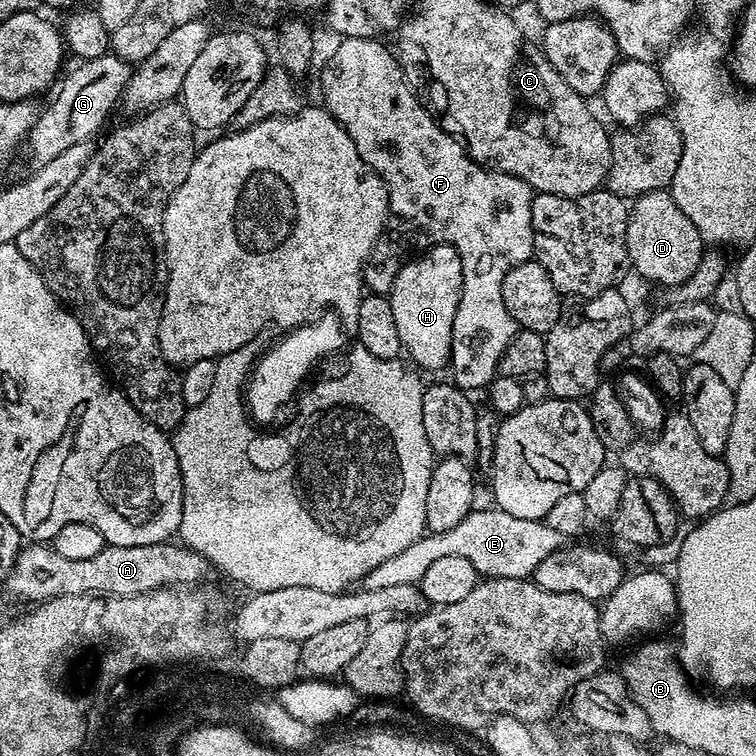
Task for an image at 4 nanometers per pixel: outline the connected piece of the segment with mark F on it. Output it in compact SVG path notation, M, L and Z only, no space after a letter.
M345 36L339 43L320 76L320 88L324 91L322 104L348 131L354 146L358 146L358 154L362 154L362 162L370 165L384 179L388 191L388 223L382 235L376 239L368 263L364 265L364 287L372 294L386 294L394 286L394 278L400 267L408 263L417 250L433 244L454 246L462 258L464 285L458 310L454 314L451 379L456 387L465 390L487 389L500 371L500 359L506 346L510 346L518 331L514 318L510 318L510 310L506 310L506 302L502 302L502 282L510 269L534 256L532 187L522 182L522 178L477 164L457 137L456 141L446 129L439 128L435 118L412 93L404 77L403 66L380 38Z

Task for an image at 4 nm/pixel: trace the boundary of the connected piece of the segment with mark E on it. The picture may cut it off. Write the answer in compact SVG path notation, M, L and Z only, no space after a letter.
M495 506L477 507L468 516L454 526L454 530L446 532L428 532L420 537L402 554L394 554L366 574L363 587L370 590L383 590L385 586L419 585L426 570L435 561L451 555L467 558L474 565L479 575L484 578L518 578L523 580L535 573L538 562L546 559L546 554L554 554L554 550L564 547L566 538L558 530L550 530L544 520L530 521L525 518L514 518Z

